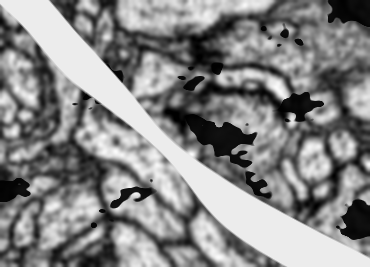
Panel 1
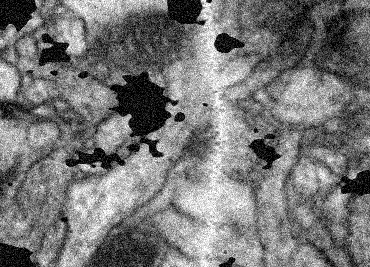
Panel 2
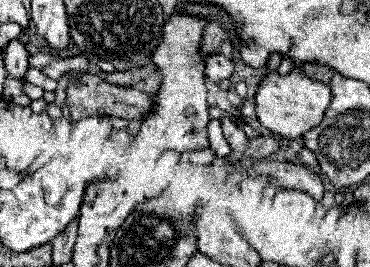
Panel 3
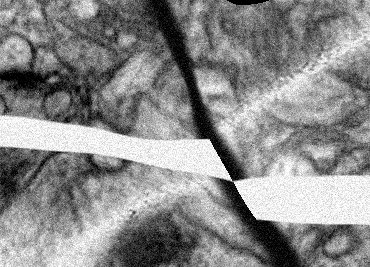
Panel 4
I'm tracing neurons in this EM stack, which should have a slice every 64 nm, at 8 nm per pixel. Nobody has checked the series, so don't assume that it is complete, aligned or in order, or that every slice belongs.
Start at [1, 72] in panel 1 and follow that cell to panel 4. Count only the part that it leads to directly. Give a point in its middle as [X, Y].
[83, 58]

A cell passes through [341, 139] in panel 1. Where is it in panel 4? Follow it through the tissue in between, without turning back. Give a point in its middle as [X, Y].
[322, 151]

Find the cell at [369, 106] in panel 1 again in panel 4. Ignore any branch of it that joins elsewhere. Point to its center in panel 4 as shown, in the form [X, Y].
[317, 102]

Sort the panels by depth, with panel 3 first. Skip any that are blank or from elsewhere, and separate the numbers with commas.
3, 2, 4, 1

